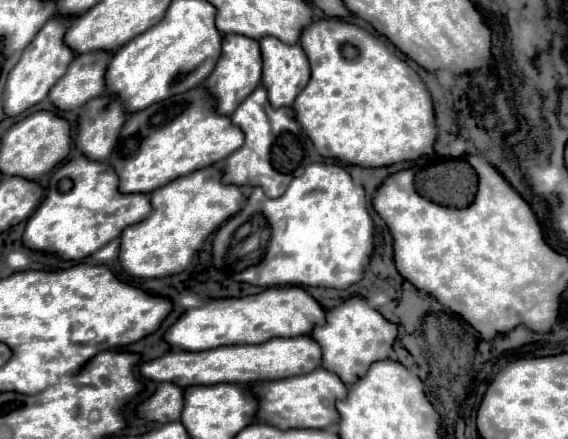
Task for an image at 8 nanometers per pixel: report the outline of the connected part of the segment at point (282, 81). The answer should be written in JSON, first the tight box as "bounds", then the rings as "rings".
{"bounds":[258,36,310,108],"rings":[[[274,36],[260,38],[258,44],[260,44],[260,54],[262,54],[262,84],[268,90],[270,104],[274,108],[290,106],[294,102],[294,98],[302,92],[302,86],[306,86],[306,82],[310,80],[310,64],[308,64],[308,58],[306,58],[302,46],[284,44]]]}

